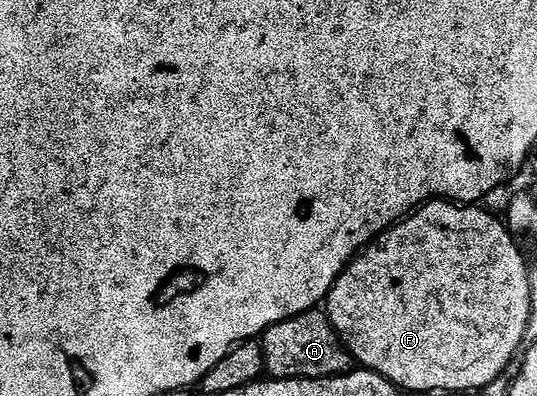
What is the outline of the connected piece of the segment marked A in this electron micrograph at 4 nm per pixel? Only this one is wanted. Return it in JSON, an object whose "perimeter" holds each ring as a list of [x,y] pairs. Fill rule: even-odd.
{"perimeter":[[[322,310],[293,316],[266,329],[260,343],[264,350],[265,375],[276,380],[321,380],[324,376],[345,376],[356,364],[329,316]]]}

